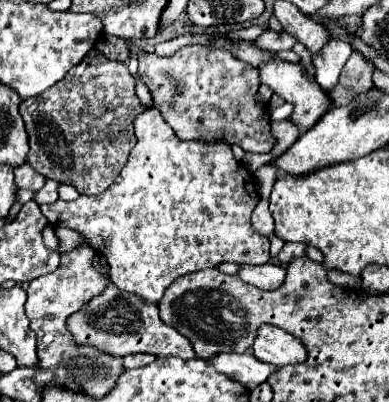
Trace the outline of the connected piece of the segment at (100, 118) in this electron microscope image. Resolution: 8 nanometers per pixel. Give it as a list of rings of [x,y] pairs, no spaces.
[[[101,55],[96,60],[85,57],[79,65],[67,71],[67,75],[59,83],[55,83],[55,87],[43,91],[43,95],[25,99],[19,107],[21,117],[27,125],[31,147],[27,163],[47,179],[75,185],[75,189],[85,195],[99,195],[117,179],[129,157],[129,151],[135,147],[131,123],[139,115],[139,111],[145,109],[135,95],[135,79],[131,77],[127,65],[109,61]]]

